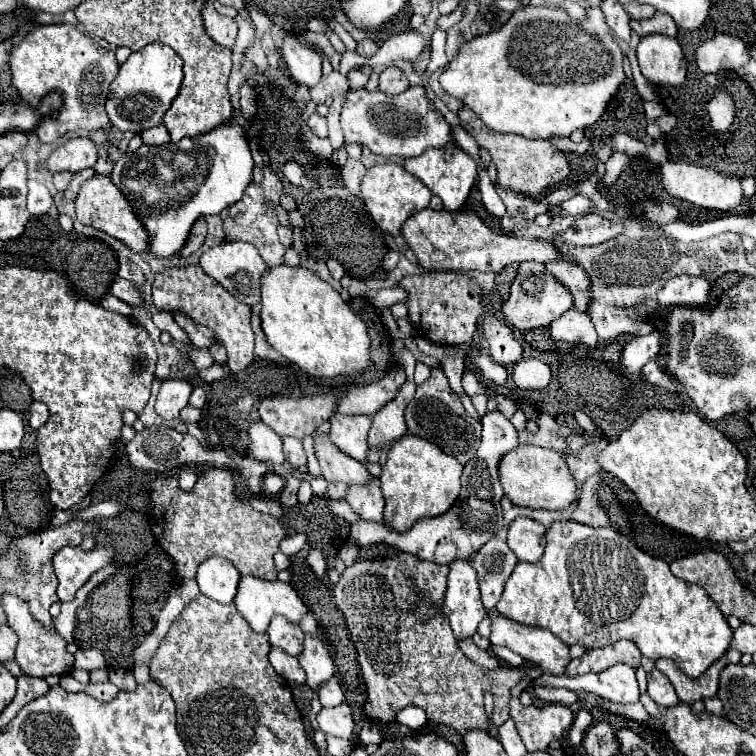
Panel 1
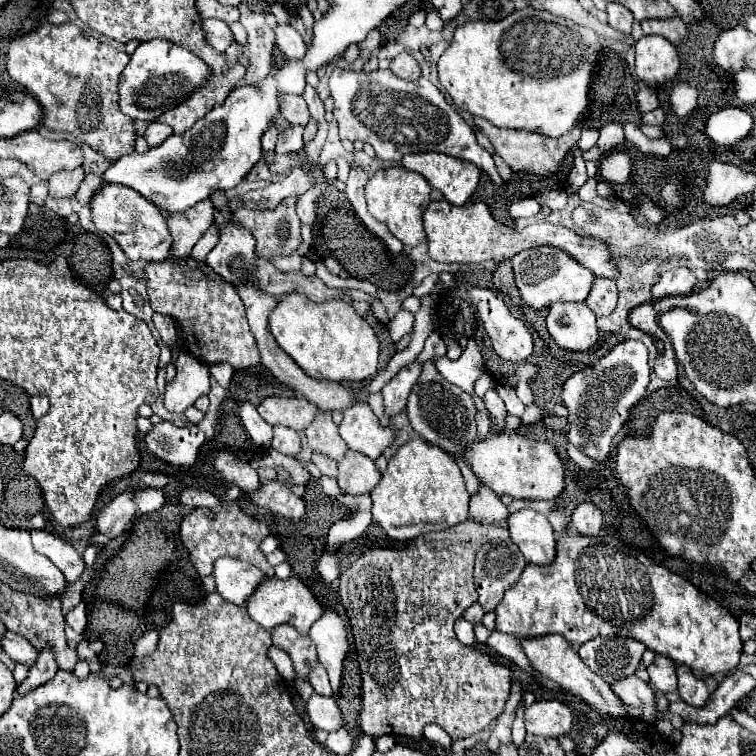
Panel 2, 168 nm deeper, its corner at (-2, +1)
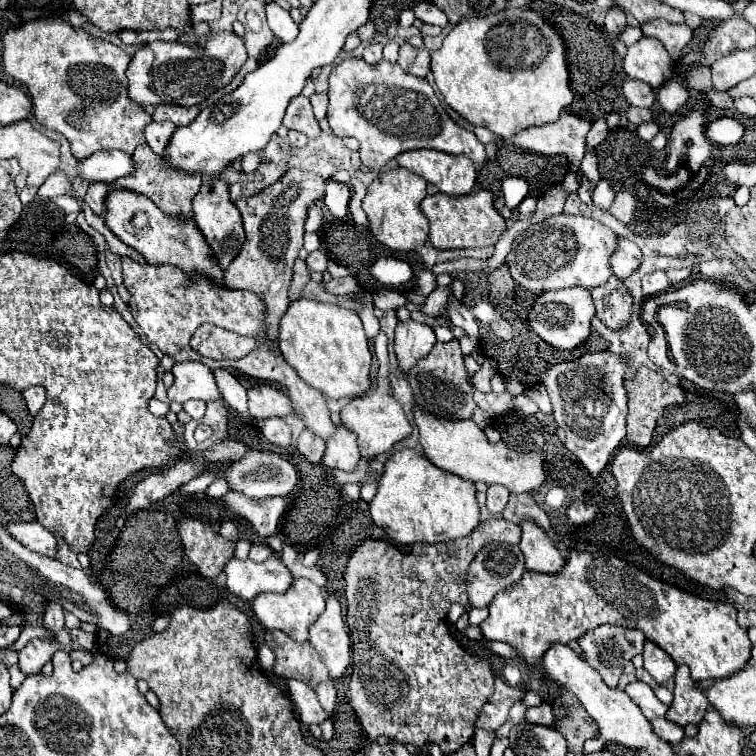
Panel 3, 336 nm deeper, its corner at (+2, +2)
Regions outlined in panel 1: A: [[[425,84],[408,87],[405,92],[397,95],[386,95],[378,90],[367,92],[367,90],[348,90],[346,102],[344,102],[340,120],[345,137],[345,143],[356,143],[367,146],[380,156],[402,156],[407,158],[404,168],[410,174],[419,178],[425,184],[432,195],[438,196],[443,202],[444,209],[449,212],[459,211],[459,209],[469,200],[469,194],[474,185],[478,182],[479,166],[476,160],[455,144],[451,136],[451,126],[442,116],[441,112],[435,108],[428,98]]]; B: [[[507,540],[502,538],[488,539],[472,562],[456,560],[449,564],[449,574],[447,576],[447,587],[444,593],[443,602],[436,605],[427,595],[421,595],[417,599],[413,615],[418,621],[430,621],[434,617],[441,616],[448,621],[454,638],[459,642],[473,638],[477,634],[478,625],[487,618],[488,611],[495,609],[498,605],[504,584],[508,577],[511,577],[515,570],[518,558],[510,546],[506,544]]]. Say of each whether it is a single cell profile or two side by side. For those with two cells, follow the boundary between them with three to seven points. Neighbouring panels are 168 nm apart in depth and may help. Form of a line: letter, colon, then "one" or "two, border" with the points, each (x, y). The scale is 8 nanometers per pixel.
A: two, border (453, 141), (449, 141), (441, 147), (433, 146), (425, 149), (418, 155), (407, 158)
B: two, border (471, 563), (470, 565), (475, 571), (479, 584), (480, 601), (487, 612)

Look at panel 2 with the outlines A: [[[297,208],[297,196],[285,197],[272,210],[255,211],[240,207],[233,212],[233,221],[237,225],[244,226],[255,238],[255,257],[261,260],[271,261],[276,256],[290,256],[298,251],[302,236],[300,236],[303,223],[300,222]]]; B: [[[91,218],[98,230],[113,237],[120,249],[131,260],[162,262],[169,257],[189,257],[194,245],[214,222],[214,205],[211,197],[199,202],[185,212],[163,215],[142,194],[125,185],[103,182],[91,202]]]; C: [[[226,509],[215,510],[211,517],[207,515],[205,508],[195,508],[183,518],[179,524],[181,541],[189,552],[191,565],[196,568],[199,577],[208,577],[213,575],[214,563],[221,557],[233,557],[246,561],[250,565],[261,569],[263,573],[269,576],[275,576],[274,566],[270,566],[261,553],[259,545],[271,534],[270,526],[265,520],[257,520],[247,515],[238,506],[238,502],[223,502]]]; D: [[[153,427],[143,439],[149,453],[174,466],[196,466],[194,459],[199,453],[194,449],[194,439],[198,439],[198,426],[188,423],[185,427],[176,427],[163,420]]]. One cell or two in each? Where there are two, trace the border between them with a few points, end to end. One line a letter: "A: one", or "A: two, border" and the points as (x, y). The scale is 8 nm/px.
A: one
B: two, border (166, 216), (166, 226), (172, 238), (170, 245), (171, 256)
C: one
D: one

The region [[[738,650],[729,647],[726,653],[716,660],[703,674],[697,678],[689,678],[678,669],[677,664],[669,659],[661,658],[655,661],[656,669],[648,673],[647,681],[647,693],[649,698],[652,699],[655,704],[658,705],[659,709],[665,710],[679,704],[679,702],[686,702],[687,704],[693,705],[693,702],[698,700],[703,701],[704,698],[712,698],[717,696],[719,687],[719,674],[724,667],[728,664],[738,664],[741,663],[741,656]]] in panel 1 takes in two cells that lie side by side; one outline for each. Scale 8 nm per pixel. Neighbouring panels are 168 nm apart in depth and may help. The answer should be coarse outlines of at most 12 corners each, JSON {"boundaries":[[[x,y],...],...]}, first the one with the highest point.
{"boundaries":[[[729,647],[697,678],[689,678],[669,659],[655,661],[678,699],[693,705],[717,696],[719,674],[728,664],[741,663]],[[660,670],[647,676],[648,696],[665,710],[681,702]]]}

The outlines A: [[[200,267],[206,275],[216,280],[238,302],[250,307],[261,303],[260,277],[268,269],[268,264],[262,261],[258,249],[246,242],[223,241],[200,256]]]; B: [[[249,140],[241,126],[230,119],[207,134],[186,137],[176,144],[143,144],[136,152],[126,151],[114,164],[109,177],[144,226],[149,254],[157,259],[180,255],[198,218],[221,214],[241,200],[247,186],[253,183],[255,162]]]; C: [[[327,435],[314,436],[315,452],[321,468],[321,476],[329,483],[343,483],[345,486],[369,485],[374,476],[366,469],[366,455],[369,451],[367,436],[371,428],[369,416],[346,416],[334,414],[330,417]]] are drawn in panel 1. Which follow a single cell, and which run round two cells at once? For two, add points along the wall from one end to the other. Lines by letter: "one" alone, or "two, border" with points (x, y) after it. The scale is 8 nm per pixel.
A: one
B: one
C: two, border (327, 434), (329, 440), (343, 453), (364, 463)

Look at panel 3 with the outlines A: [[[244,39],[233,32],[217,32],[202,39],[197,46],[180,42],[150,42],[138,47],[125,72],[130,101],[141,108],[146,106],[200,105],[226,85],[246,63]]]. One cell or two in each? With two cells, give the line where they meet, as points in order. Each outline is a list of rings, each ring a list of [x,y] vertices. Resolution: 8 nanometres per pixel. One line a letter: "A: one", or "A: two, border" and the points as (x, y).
A: one

